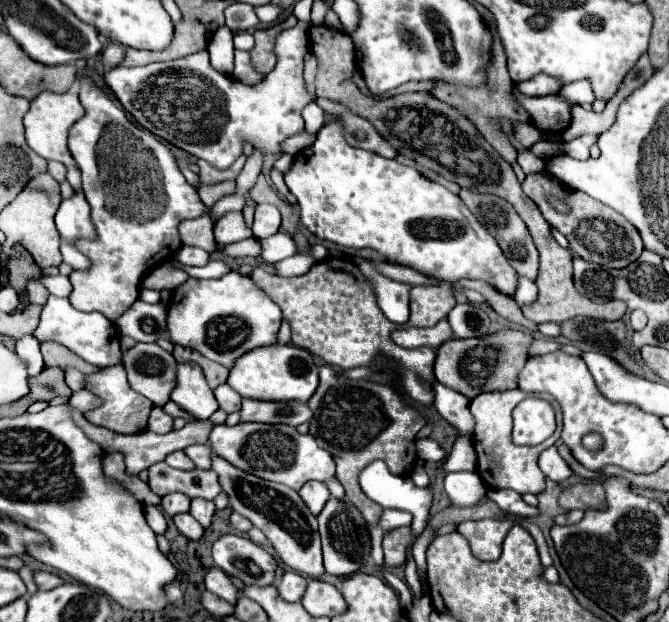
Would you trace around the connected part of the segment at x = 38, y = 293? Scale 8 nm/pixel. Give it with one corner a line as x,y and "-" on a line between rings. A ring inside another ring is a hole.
30,280
26,286
26,294
28,294
28,302
38,304
38,306
44,306
44,302
50,296
48,290
44,290
44,284
40,280

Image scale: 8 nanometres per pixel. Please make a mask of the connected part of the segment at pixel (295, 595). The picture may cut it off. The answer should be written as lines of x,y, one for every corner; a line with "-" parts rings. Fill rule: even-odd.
288,570
288,572
284,572
284,576
276,588
278,588
280,598
284,598
286,602
298,602
306,590
306,584
308,582
300,574

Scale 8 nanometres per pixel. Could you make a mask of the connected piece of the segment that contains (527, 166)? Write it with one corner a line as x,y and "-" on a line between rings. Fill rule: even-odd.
530,150
520,152
520,156
518,156
518,164
520,164
520,168
524,170
526,176
528,176
528,174
534,174
534,172
542,172
542,170
544,170
542,162
544,162
544,160
536,158

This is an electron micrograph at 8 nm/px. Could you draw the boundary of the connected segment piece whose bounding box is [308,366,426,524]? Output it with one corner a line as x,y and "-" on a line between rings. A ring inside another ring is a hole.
332,366
320,368
320,384
316,394
308,400
308,408
314,412
310,434
318,446
328,450
336,460
336,478
344,486
350,504
360,510
366,522
378,522
382,508
364,496
358,486
358,474
372,460
384,460
390,472
406,474
416,462
414,436
426,424
424,416
404,404
394,386
348,380

